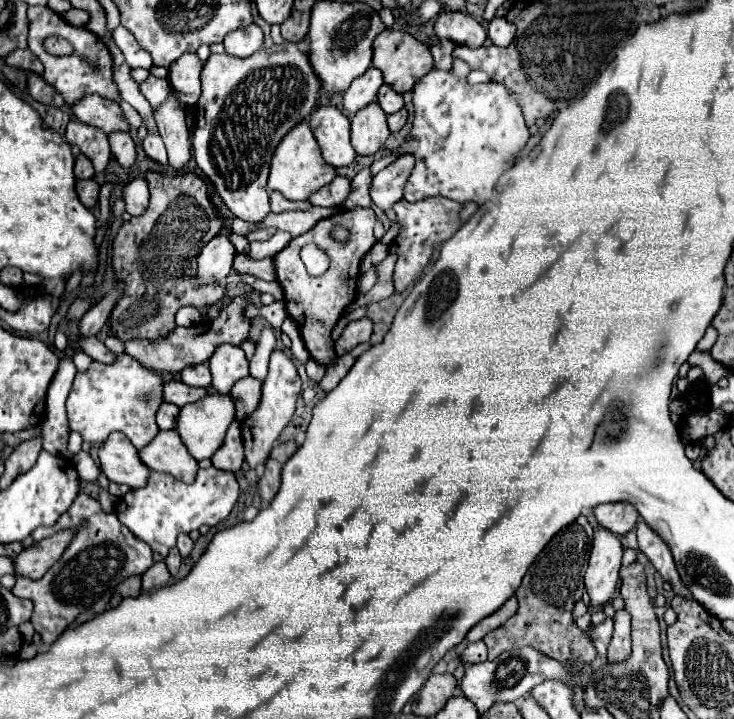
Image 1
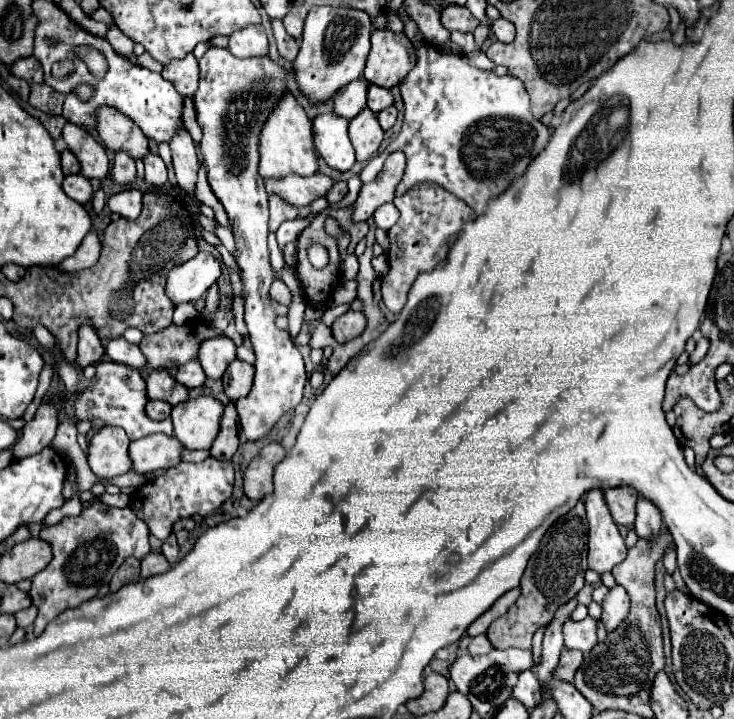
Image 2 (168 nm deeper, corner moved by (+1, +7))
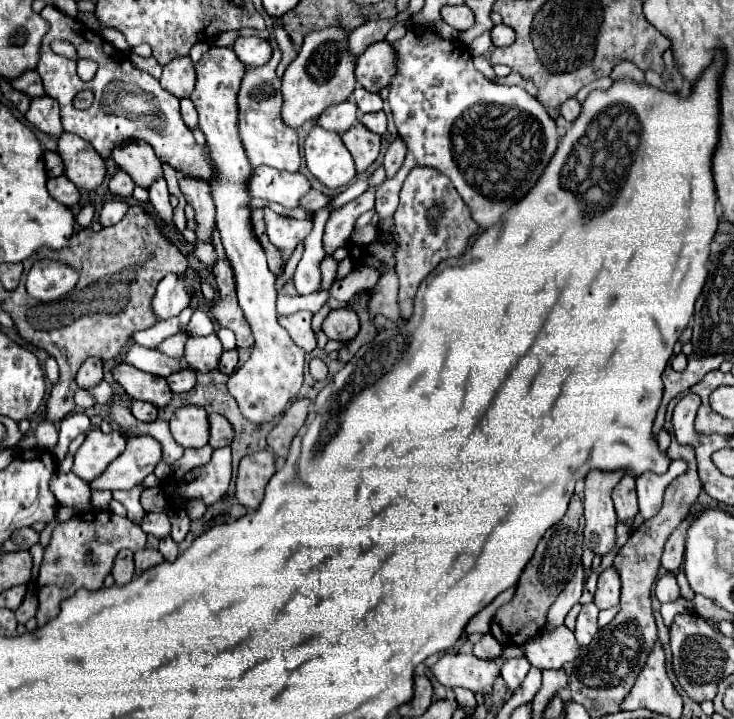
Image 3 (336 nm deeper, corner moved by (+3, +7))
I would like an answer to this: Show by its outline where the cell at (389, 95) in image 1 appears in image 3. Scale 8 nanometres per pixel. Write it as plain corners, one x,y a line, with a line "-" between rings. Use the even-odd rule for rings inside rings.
364,87
354,89
354,101
362,113
376,113
382,109
382,99
378,93
370,93

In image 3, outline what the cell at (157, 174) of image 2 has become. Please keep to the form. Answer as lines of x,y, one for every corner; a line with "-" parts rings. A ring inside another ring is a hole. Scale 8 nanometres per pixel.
158,179
152,187
150,187
150,203
156,211
156,215
160,217
162,225
174,229
174,221
172,221
172,205
170,205
170,199
168,199
168,187
166,187
166,181
164,179

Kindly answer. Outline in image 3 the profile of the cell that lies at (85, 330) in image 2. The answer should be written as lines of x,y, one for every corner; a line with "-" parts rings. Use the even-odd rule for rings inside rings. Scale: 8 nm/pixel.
86,359
76,375
76,383
80,389
92,389
102,381
102,361

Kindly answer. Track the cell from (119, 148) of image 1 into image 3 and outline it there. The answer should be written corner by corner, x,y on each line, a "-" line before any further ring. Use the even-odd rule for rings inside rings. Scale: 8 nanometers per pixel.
118,171
110,179
108,187
110,187
110,193
120,195
120,197
132,197
132,191
134,191
134,183
132,179
128,179
128,175
124,175
124,171

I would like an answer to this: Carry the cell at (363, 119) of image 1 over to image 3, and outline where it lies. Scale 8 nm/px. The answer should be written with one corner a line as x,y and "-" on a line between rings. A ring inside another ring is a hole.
356,123
350,131
342,135
342,143
348,147
348,151
354,157
356,171
364,173
378,157
380,153
380,137

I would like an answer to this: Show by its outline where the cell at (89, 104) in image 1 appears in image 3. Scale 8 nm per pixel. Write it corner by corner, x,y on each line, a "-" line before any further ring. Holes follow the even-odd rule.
124,143
112,153
112,159
142,189
150,189
150,185
162,177
162,163
160,159
156,159
152,147
148,147
146,143

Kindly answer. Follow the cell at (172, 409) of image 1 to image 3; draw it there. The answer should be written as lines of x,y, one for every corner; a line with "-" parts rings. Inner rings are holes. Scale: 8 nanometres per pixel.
132,401
132,407
130,407
132,415
138,419
138,421
154,421
156,419
156,413
158,409
152,405
152,403
146,403
146,401

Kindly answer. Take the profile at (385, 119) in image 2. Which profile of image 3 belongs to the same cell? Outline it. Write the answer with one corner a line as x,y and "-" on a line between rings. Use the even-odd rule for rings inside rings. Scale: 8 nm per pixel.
384,111
366,113
366,115
362,115
360,123
362,123
368,131
372,131
372,133
376,133
376,135
384,135
384,133
386,133
386,115
384,115

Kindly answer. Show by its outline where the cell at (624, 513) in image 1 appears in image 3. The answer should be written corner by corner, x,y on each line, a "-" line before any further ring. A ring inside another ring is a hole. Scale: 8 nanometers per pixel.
626,473
624,479
620,479
620,483
612,491
612,501
614,501
616,515
620,521
628,521
636,517
638,501
636,501
636,485
634,485
632,475

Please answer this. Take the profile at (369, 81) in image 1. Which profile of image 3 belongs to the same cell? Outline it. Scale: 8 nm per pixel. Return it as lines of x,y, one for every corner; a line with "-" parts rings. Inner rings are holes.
350,99
338,105
328,107
320,117
318,117
318,125
326,131
334,131
338,135
346,133
352,125
356,125
358,121
358,107
356,103
352,103

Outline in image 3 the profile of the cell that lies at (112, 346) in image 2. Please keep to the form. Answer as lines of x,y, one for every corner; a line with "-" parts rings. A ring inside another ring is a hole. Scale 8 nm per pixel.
136,343
124,355
124,363
130,363
140,371
146,371
146,373
152,373
158,377
168,377
176,371
190,369
188,363
184,363
184,359
172,359
156,349
146,349
146,347
136,345

